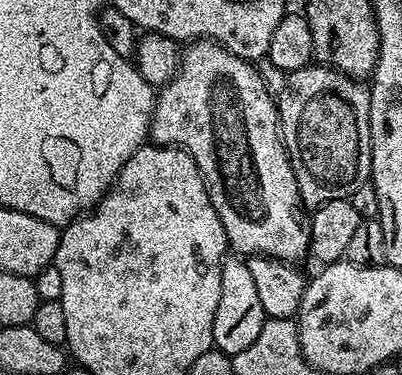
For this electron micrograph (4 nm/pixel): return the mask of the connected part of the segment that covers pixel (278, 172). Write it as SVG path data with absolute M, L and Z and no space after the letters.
M208 39L190 42L182 50L175 77L156 92L149 139L162 147L178 146L197 162L225 226L229 247L237 250L234 252L238 256L267 255L296 264L297 259L310 254L307 208L301 202L289 150L281 137L281 118L277 115L274 92L265 88L260 73L253 67L256 66L250 60L240 59Z

